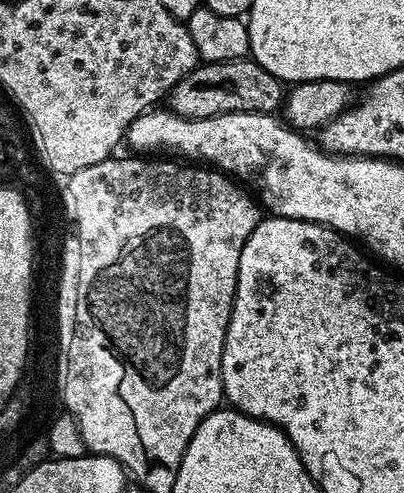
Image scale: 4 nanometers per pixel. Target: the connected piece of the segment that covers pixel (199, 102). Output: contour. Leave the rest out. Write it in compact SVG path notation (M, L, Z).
M250 59L212 61L200 64L185 79L172 87L169 94L170 112L178 117L205 119L226 113L274 114L282 106L285 96L284 82L278 81L265 67Z

